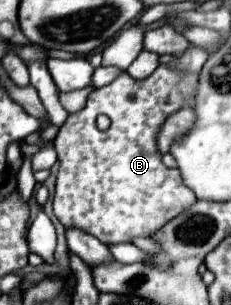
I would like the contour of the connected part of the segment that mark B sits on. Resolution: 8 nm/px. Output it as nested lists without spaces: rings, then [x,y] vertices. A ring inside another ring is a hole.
[[[114,66],[96,68],[90,86],[98,90],[90,92],[82,112],[66,118],[54,138],[60,162],[54,214],[64,226],[76,226],[66,228],[68,248],[88,266],[112,260],[106,244],[130,242],[134,236],[150,236],[196,202],[180,170],[162,164],[162,156],[156,148],[156,134],[166,116],[184,106],[194,106],[198,74],[182,76],[172,66],[158,66],[144,80],[134,80],[128,72],[118,74],[120,68]],[[98,114],[106,114],[112,120],[110,128],[104,132],[96,128]]]

